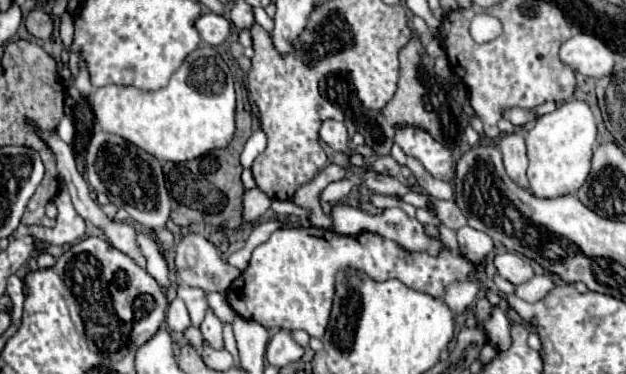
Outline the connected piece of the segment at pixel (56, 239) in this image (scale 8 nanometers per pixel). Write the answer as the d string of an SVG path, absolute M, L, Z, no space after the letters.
M64 185L60 187L58 195L56 195L56 207L58 207L58 217L56 217L56 225L52 229L46 227L36 227L30 225L28 231L32 231L32 235L40 241L46 241L50 245L66 245L66 243L74 243L80 237L84 237L86 225L84 219L76 213L68 189L64 189Z

